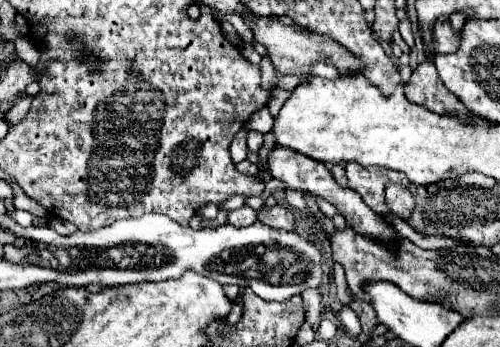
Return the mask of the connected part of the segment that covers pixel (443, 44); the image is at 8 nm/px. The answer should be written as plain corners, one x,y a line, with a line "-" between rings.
448,19
442,21
438,29
434,29
434,51
436,53
454,53
458,49
458,41
460,41
460,35
452,33

